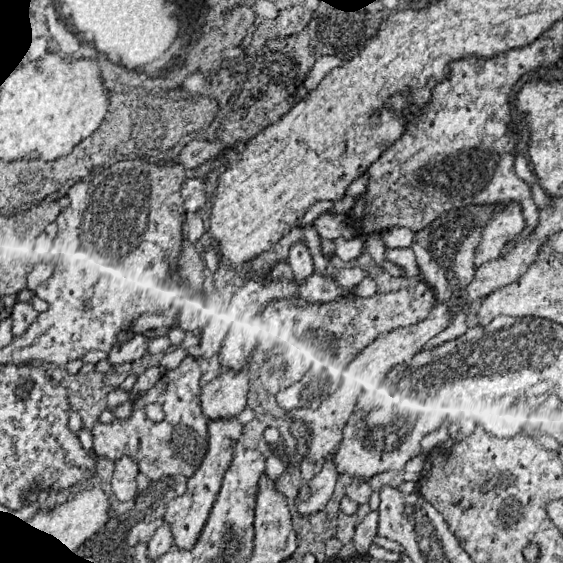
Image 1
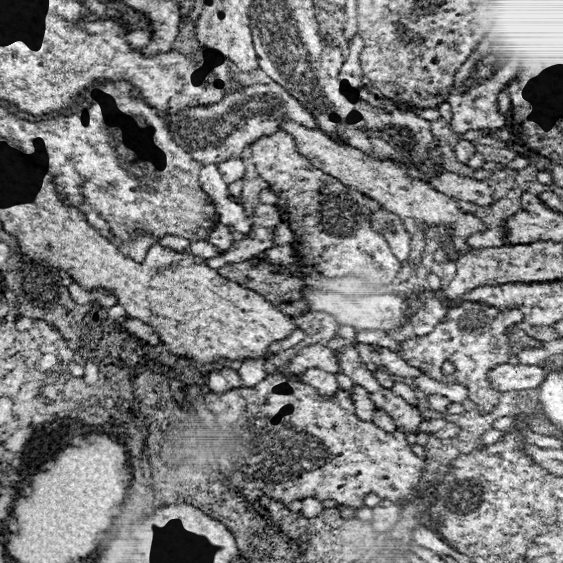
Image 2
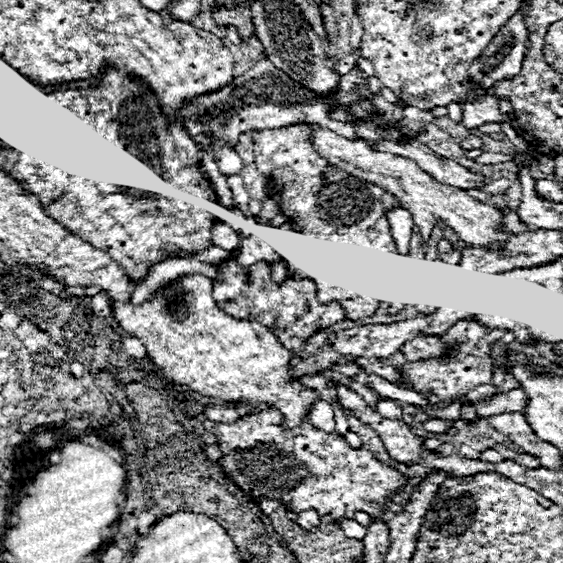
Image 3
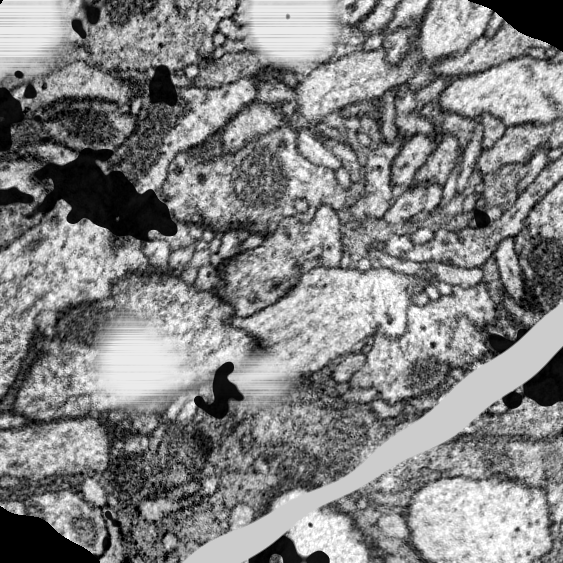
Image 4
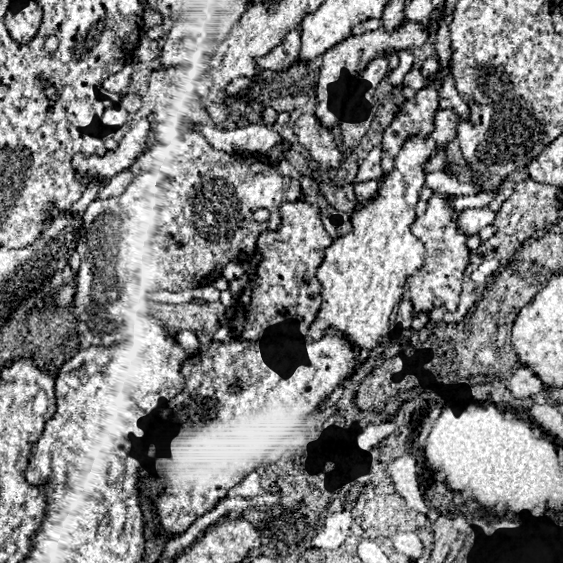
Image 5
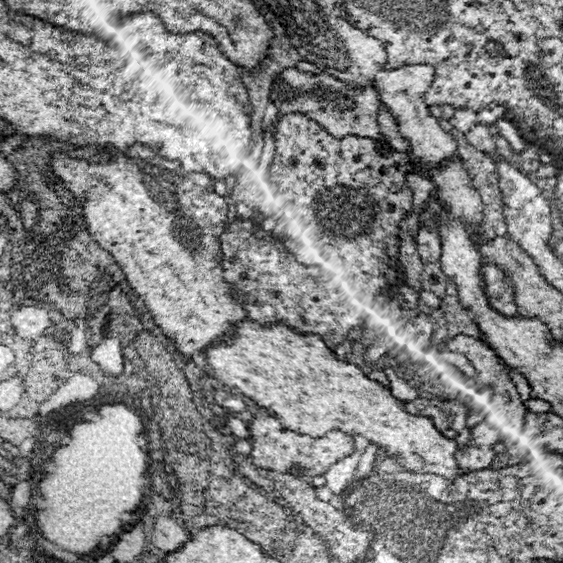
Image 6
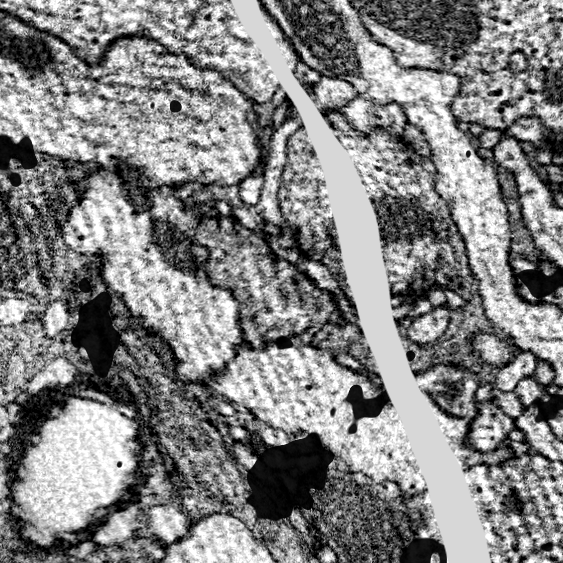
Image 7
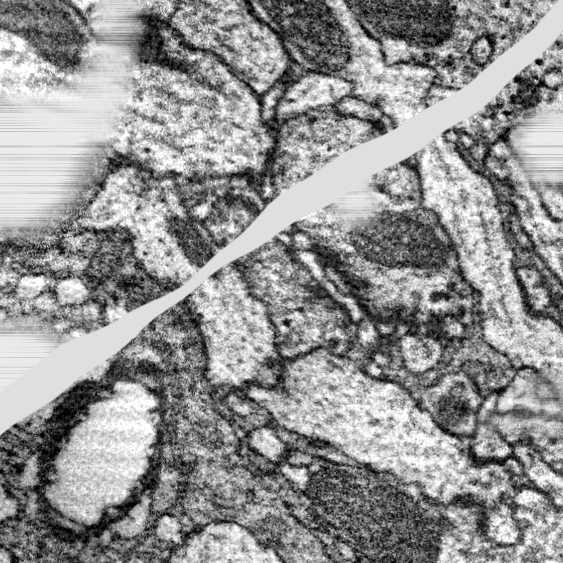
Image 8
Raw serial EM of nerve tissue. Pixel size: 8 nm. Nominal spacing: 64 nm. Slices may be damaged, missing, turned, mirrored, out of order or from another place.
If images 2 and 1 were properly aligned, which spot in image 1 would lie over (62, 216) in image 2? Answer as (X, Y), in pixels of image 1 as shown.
(404, 76)

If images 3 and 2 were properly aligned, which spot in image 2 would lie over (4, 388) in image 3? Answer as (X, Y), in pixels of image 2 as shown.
(21, 384)

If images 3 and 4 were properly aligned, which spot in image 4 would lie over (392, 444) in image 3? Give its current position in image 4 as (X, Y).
(458, 261)

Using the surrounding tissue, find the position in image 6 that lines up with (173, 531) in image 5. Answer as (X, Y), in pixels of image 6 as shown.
(41, 155)

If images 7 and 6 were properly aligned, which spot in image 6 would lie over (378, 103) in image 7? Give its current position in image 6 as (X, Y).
(357, 95)

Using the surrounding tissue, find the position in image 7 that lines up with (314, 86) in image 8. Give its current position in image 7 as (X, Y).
(326, 89)

